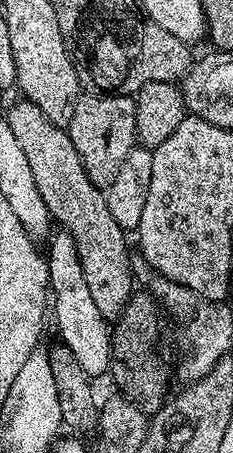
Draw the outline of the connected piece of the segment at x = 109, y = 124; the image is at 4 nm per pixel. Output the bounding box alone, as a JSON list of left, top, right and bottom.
[68,94,136,190]

